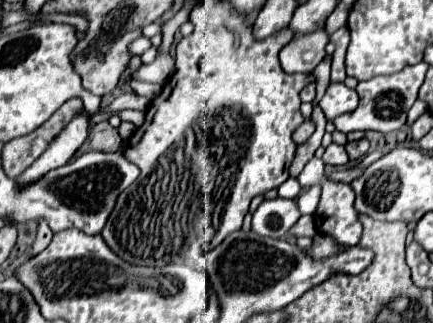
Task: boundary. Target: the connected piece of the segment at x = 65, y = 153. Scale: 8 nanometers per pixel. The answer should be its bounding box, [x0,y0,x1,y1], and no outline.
[17,111,89,185]

